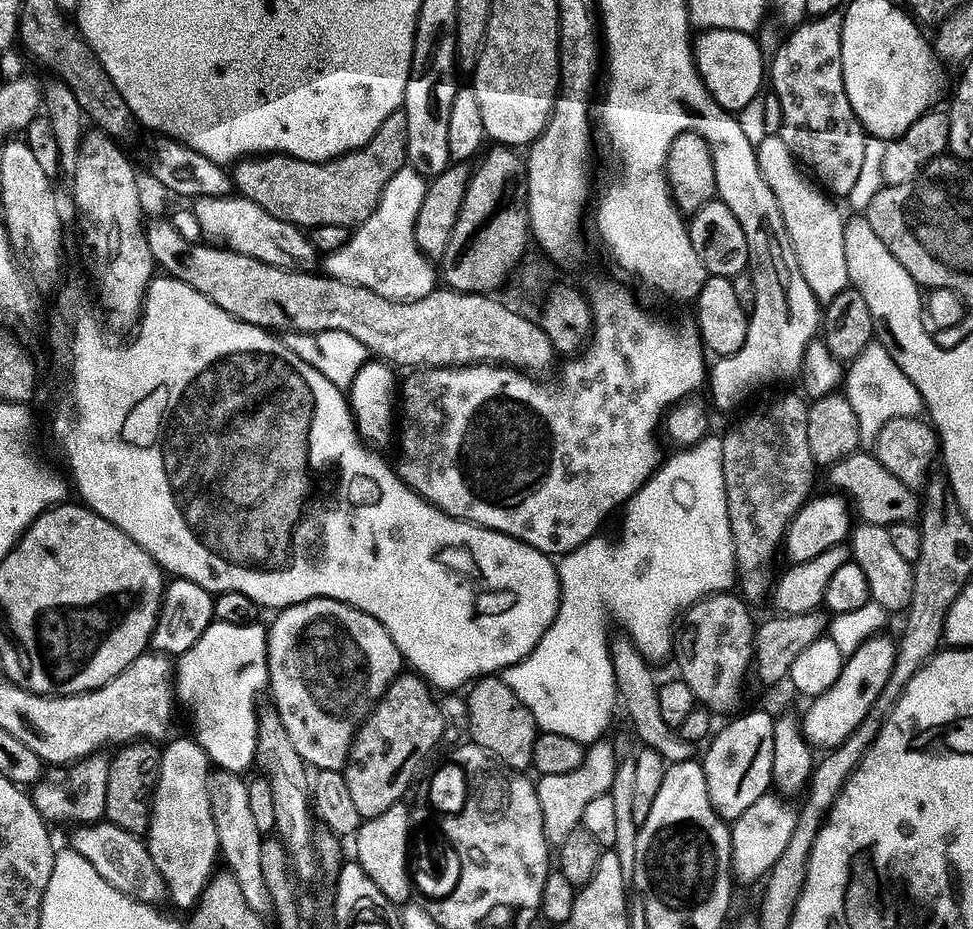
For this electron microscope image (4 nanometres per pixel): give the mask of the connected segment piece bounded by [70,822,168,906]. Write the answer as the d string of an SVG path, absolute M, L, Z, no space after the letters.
M107 822L80 826L73 832L76 833L72 836L71 851L82 854L82 858L86 858L90 866L94 866L94 870L98 870L98 874L110 882L110 886L143 904L160 906L168 900L166 882L162 874L158 874L158 866L154 866L154 858L150 858L150 850L141 837Z

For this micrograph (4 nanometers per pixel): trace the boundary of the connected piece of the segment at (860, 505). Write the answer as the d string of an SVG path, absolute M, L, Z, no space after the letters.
M868 452L852 453L837 461L829 471L830 482L835 487L833 489L853 502L863 523L889 528L895 524L915 523L919 519L922 511L919 495L881 465L875 455Z

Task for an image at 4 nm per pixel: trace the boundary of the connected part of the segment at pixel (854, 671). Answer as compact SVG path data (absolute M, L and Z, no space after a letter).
M879 634L866 641L864 645L853 656L847 657L842 670L842 678L838 678L838 682L834 682L834 686L830 686L830 690L826 690L826 694L815 697L811 701L812 704L808 708L808 713L802 716L804 737L813 749L826 748L824 750L833 750L842 747L848 738L862 725L863 719L870 714L871 707L878 701L878 696L885 690L886 684L890 681L890 676L894 673L894 666L897 653L897 641L886 636L887 634Z

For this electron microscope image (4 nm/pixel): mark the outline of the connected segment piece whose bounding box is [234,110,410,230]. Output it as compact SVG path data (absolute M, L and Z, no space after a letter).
M401 110L382 122L382 130L369 144L327 164L294 160L283 154L245 158L235 165L234 188L243 199L258 202L266 214L298 228L340 226L355 230L378 210L390 178L406 167L409 138L410 126Z

